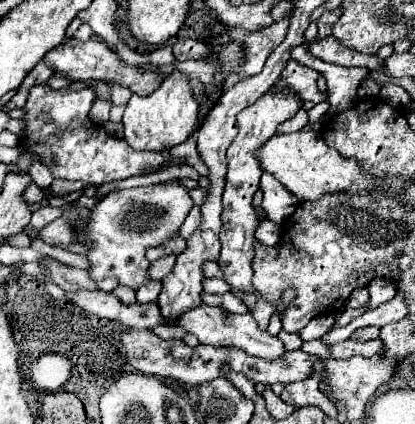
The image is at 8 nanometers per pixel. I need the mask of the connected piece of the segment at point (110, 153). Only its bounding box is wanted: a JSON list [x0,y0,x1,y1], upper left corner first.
[19,84,161,186]

